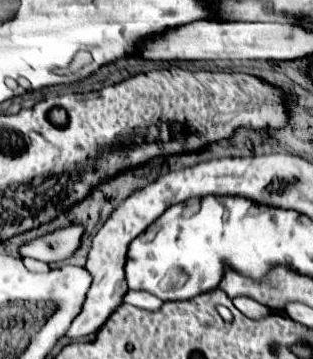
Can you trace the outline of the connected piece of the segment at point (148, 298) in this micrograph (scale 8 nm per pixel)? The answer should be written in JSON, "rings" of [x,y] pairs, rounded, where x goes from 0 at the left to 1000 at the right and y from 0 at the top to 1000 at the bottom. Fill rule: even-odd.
{"rings":[[[412,811],[393,833],[399,844],[419,844],[431,855],[450,855],[450,861],[476,861],[476,866],[502,866],[514,861],[521,838],[482,816],[463,816],[463,811]]]}

